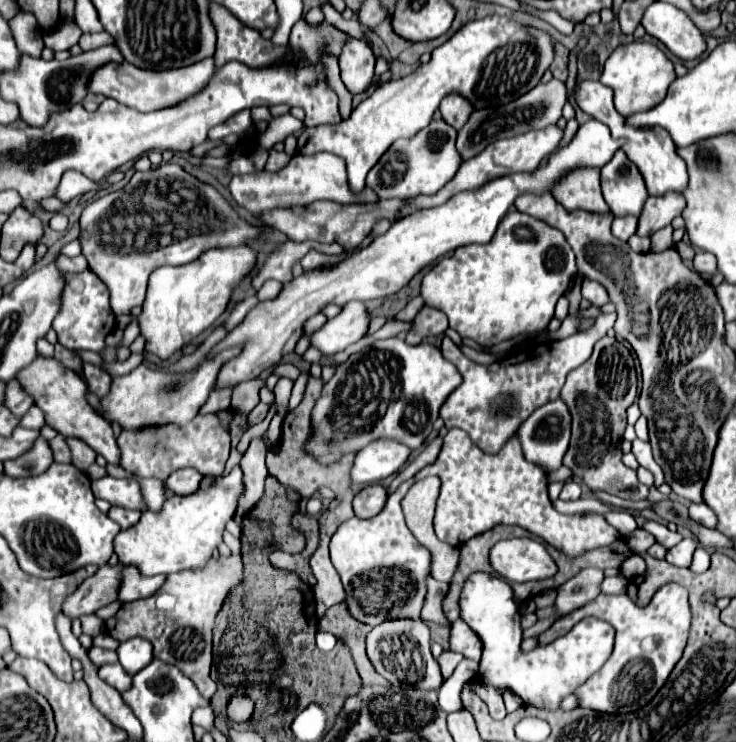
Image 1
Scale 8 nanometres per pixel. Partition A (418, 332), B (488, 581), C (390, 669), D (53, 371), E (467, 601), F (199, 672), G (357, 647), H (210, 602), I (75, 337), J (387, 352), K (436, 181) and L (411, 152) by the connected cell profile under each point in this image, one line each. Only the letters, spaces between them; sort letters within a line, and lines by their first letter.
A
B E
C
D
F H
G
I
J
K L

